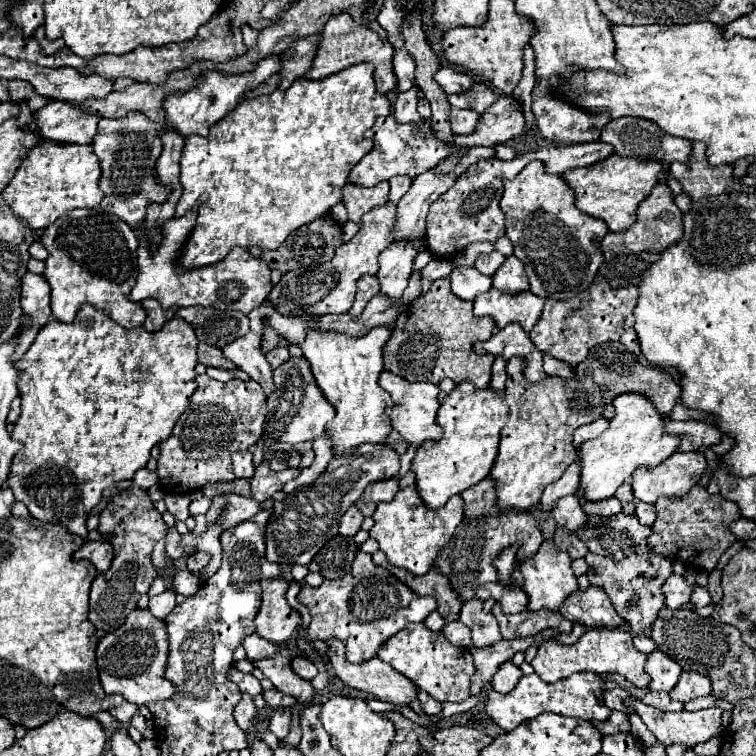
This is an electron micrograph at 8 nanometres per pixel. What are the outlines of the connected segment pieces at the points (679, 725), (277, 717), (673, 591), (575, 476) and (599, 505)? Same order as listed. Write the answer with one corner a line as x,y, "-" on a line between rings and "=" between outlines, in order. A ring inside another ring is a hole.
630,700
630,710
640,714
642,722
664,744
696,746
710,740
722,728
722,710
718,706
700,712
662,712
638,700
=
274,710
270,718
270,730
276,734
278,740
284,740
290,730
290,710
=
670,574
670,578
662,586
662,594
664,594
668,608
680,608
690,602
692,588
688,586
688,582
682,574
=
572,462
568,468
566,468
566,472
562,474
562,478
560,480
556,480
556,482
552,482
546,490
544,490
544,494
542,494
542,508
546,510
546,512
550,512
552,510
552,506
554,506
554,502
558,500
558,498
562,498
562,496
568,496
568,494
574,494
576,492
576,488
578,488
578,482
580,480
580,462
=
580,496
580,504
586,514
598,514
598,516
614,516
622,510
618,498
608,498
608,500
600,500
600,502
584,502
584,498

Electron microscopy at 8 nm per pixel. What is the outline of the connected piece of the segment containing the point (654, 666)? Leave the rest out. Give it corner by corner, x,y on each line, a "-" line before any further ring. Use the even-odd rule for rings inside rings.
658,650
658,652
654,652
654,654
648,656
648,660
646,660
646,672
652,678
650,686
648,686
650,690
670,692
676,686
682,668
672,658
668,658
668,654
664,654
664,652

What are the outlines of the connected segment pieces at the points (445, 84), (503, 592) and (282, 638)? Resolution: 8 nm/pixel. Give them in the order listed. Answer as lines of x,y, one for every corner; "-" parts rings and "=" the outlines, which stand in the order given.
442,68
438,74
436,74
436,82
440,82
440,86
444,88
446,94
454,94
454,92
464,92
468,90
474,80
464,74
464,72
458,72
454,68
=
494,582
492,586
480,586
480,590
476,590
476,598
480,600
488,600
494,598
496,602
502,604
504,612
520,612
526,610
526,594
522,590
508,590
504,586
500,586
498,582
=
284,576
262,582
262,606
254,622
256,632
274,644
286,642
300,624
300,614
286,602
288,586

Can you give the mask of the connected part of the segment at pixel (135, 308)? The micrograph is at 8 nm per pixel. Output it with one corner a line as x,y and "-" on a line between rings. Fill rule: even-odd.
102,208
72,210
52,222
40,236
40,242
48,250
48,258
44,260
46,270
42,276
48,280
52,290
50,306
54,318
60,322
72,322
80,306
88,302
108,312
114,322
124,328
144,324
146,312
142,310
142,304
134,304
130,300
130,290
138,276
138,238
126,222

